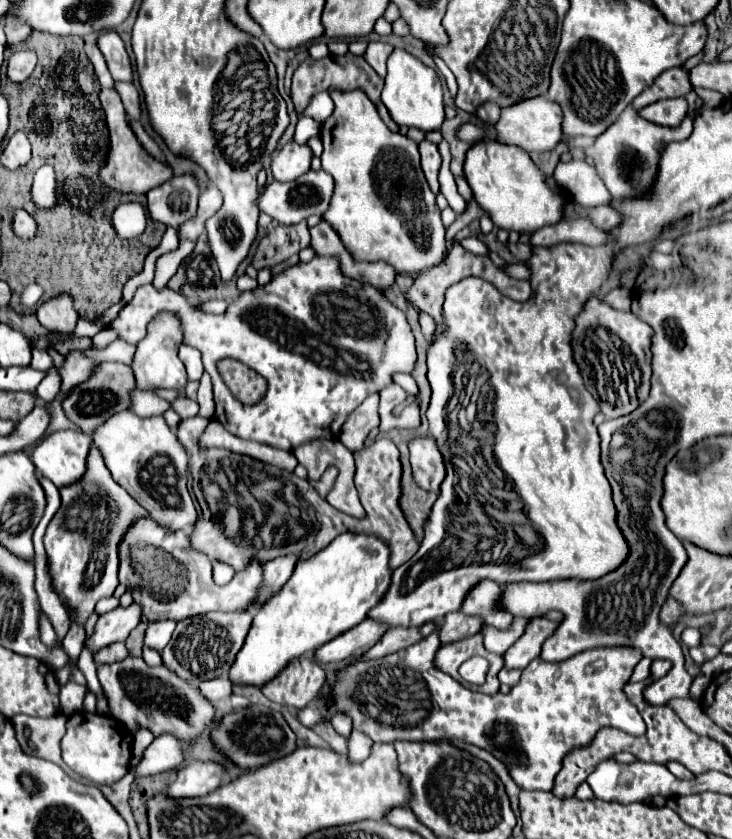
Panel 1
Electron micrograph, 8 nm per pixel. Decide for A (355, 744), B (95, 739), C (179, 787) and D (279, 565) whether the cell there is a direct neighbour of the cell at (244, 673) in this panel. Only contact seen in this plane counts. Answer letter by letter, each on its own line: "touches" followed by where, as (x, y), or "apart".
A: apart
B: apart
C: apart
D: touches (284, 583)

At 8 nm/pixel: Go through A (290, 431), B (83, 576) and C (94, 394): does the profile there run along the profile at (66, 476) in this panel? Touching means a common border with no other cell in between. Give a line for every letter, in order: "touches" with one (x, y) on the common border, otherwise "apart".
A: apart
B: touches (84, 470)
C: touches (84, 433)

